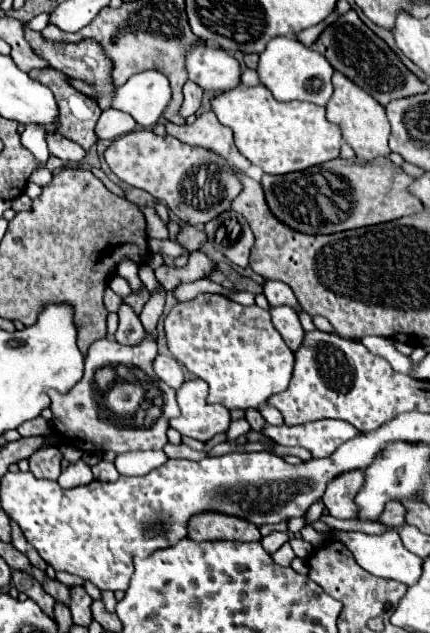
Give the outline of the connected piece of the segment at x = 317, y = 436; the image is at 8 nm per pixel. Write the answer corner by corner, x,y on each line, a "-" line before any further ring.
319,420
299,426
265,424
261,434
269,436
281,446
303,446
311,450
313,458
325,458
333,454
339,444
355,438
359,432
343,420

